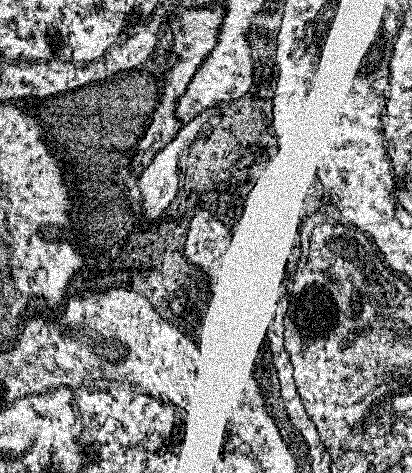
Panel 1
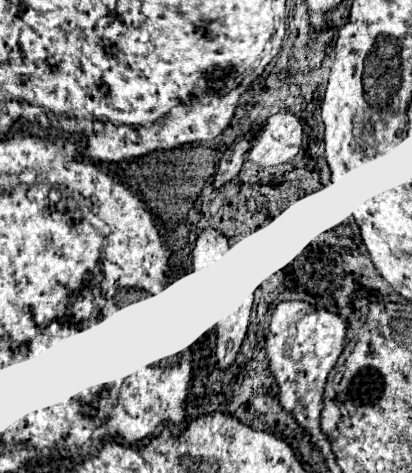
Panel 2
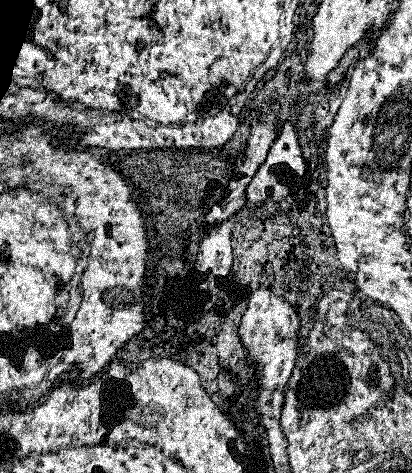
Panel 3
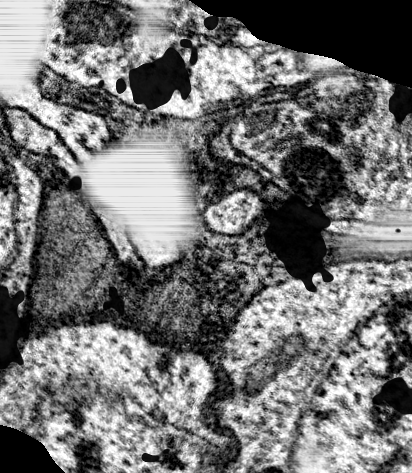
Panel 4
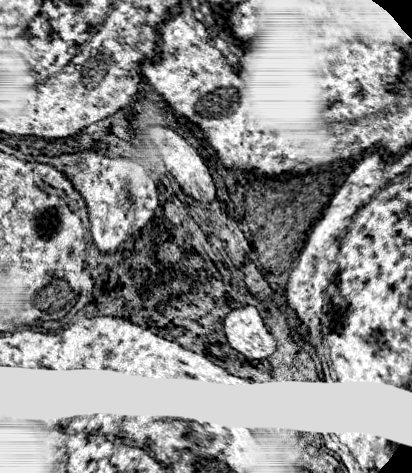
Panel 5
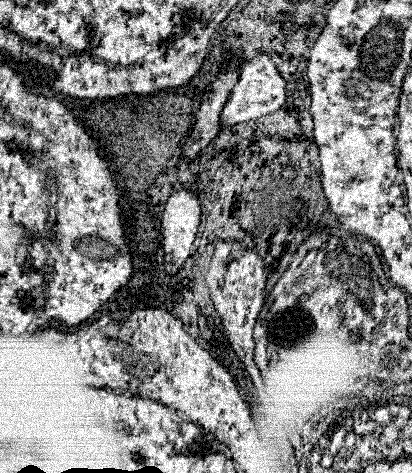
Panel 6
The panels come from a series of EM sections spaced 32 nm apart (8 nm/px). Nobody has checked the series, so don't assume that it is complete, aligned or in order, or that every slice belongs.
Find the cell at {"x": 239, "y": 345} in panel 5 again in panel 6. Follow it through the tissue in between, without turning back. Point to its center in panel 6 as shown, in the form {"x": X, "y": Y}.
{"x": 261, "y": 92}

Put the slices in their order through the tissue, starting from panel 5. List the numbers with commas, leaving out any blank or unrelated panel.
5, 2, 6, 3, 1, 4

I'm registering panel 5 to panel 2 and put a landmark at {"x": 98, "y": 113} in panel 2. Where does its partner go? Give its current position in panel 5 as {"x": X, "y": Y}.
{"x": 397, "y": 184}

